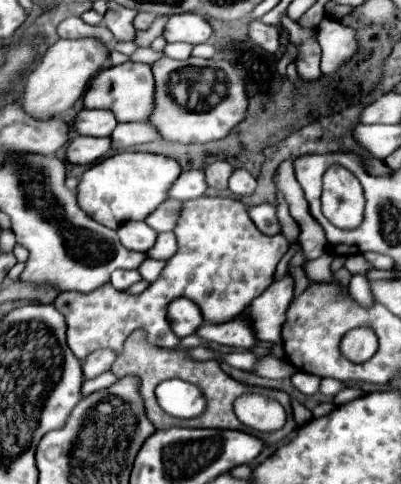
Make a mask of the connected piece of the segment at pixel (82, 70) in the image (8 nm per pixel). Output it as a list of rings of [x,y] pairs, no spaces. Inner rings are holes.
[[[62,39],[47,49],[37,67],[27,76],[28,83],[22,89],[20,103],[22,109],[36,117],[38,121],[52,119],[74,105],[74,101],[84,93],[88,81],[100,71],[108,61],[108,47],[96,39]]]

